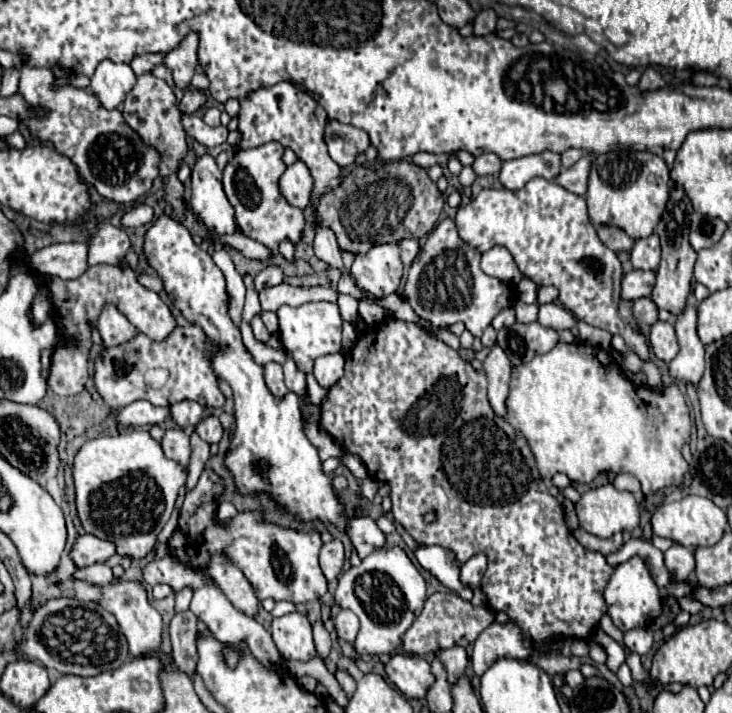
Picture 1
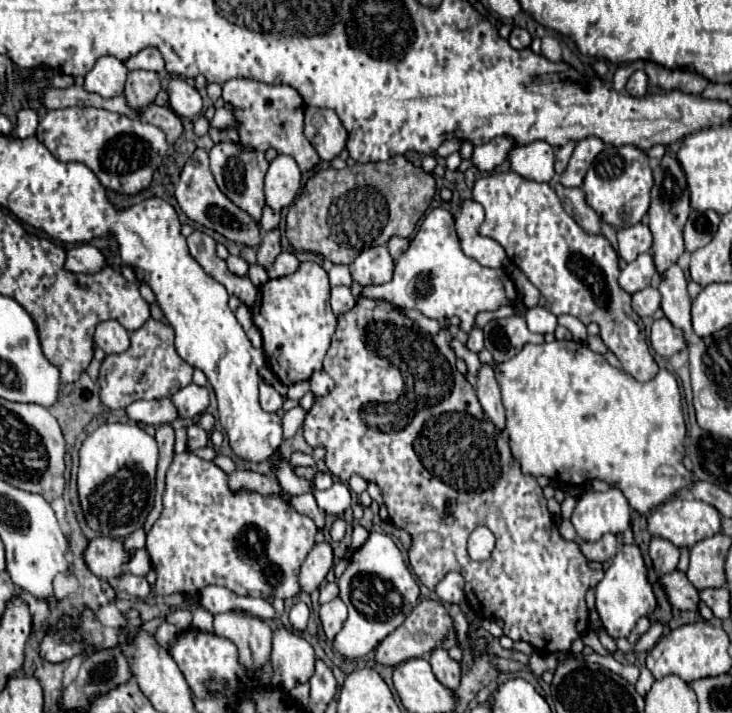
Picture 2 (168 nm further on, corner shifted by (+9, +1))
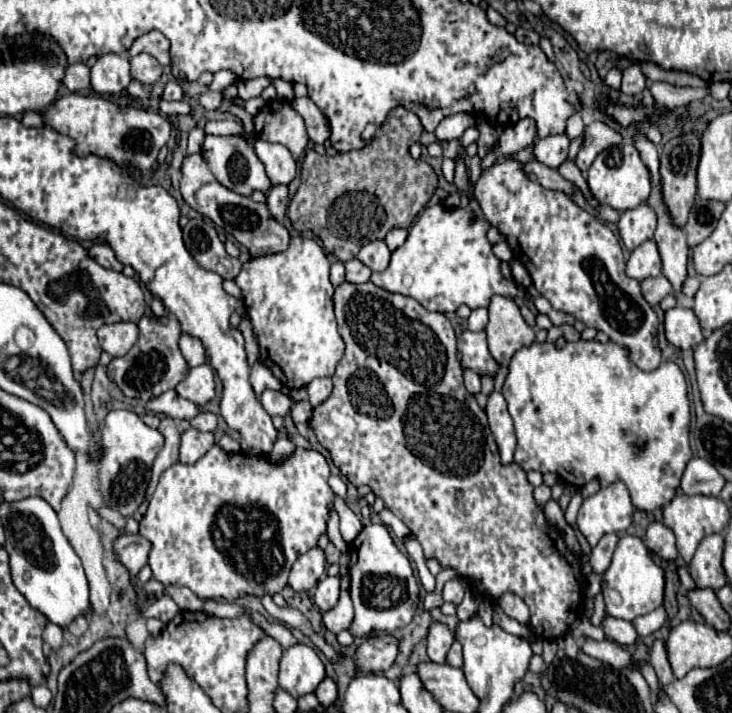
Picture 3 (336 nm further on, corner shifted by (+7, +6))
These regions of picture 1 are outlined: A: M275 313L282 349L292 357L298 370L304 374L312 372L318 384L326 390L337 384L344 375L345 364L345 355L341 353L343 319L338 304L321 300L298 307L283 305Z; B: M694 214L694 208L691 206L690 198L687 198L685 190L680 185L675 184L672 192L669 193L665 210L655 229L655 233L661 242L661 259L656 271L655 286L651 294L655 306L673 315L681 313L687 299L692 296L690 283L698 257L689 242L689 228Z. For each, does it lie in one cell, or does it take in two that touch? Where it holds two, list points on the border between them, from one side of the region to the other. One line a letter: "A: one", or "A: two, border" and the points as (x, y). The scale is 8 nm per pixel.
A: two, border (340, 352), (321, 355), (312, 365), (313, 372)
B: one

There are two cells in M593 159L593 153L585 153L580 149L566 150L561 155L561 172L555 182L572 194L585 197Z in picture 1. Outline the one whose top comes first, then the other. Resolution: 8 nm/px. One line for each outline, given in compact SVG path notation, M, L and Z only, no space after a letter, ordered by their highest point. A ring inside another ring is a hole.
M580 149L566 150L566 152L561 155L561 169L570 168L570 166L578 162L580 158L583 158L583 156L585 156L585 151Z
M585 153L585 156L580 158L578 162L575 162L570 168L561 169L555 182L557 182L559 186L566 188L569 192L572 192L572 194L585 197L593 159L595 159L595 154Z

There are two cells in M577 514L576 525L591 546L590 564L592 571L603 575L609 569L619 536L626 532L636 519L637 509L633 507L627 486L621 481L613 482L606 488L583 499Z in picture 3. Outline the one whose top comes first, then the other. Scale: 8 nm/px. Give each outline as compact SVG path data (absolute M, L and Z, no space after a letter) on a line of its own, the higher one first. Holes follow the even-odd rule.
M621 481L600 488L582 503L576 525L591 549L607 534L622 535L636 519L637 509L633 507L627 486Z
M613 533L607 534L601 538L597 546L592 548L590 553L590 564L593 572L603 575L604 572L609 569L618 540L619 535Z

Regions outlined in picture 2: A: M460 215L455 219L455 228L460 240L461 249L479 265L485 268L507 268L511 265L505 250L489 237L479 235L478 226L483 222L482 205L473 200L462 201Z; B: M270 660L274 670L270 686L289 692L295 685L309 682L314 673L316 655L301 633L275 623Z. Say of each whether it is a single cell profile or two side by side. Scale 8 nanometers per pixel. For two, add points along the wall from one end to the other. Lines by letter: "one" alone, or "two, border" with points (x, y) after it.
A: one
B: one

